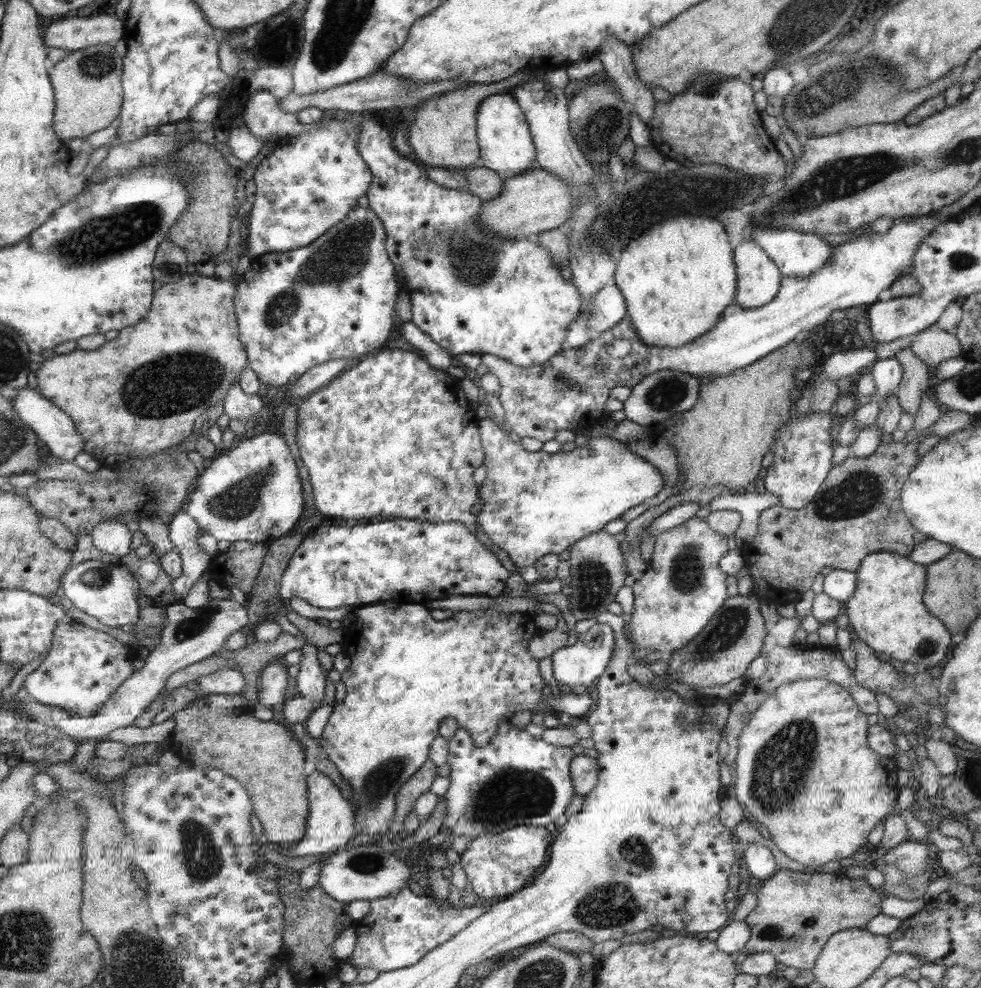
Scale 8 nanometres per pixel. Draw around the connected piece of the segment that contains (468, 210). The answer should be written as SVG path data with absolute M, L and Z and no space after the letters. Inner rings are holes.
M359 120L359 132L357 133L357 152L364 158L365 164L368 165L372 173L372 183L369 185L367 201L369 208L383 222L385 233L388 234L386 247L388 249L388 258L399 272L404 274L403 290L409 293L409 300L412 301L411 324L415 324L418 330L429 336L442 350L449 354L487 354L501 357L508 360L509 363L519 365L521 368L530 367L531 365L539 365L547 362L550 356L556 355L564 345L565 332L569 328L569 323L577 320L581 314L581 295L577 291L575 285L571 282L563 280L556 266L552 264L552 256L545 247L541 247L533 238L521 238L513 241L501 241L497 238L490 238L490 235L481 233L476 228L477 212L480 212L482 201L479 197L472 196L472 193L461 191L460 189L448 189L442 185L438 185L436 181L429 180L429 176L423 176L423 168L419 168L417 164L413 164L406 157L401 158L393 148L391 148L391 138L387 131L381 130L375 122L371 120ZM453 248L455 252L459 252L457 257L449 256L449 250Z

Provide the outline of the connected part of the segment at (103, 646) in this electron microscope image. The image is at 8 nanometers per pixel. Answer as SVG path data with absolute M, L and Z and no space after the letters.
M67 617L58 624L53 647L45 660L30 673L23 687L37 703L60 707L73 715L95 716L133 674L131 663L135 658L132 646Z

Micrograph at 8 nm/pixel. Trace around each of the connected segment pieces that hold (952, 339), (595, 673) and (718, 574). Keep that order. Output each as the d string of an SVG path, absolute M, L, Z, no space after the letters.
M935 324L918 332L915 342L911 342L908 350L924 361L931 371L934 371L941 361L961 354L956 336L938 328Z
M601 622L594 623L588 631L580 634L571 646L563 646L555 650L551 655L552 674L560 690L573 689L575 686L589 687L593 680L599 679L606 669L611 648L614 646L614 636L611 627Z
M696 516L685 520L680 526L673 526L661 534L654 536L654 547L651 558L640 579L631 586L634 596L633 608L624 621L622 630L625 630L636 648L641 652L659 651L670 652L688 644L708 624L716 610L721 607L725 594L725 572L719 570L719 559L728 551L727 538L713 532L705 518Z

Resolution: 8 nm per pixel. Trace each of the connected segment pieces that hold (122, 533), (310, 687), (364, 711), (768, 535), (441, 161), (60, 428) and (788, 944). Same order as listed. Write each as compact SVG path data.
M117 519L105 520L92 530L92 544L100 550L104 557L119 560L129 555L132 534L126 524Z
M306 643L300 648L302 657L297 664L297 677L292 685L301 697L311 702L314 709L320 708L325 694L325 680L322 667L317 662L317 647Z
M375 603L356 607L352 611L356 619L344 628L344 637L340 642L341 651L350 658L348 669L340 673L340 680L345 685L346 696L340 704L332 708L329 719L323 728L323 733L316 741L322 749L325 762L339 771L345 784L351 786L351 794L354 796L351 802L356 802L353 804L353 813L356 813L354 820L357 822L357 835L363 833L368 836L368 841L372 841L372 835L385 833L387 824L393 818L397 790L407 782L412 774L415 774L428 762L429 748L439 732L440 723L445 718L453 718L458 723L459 728L469 732L474 744L480 748L480 746L488 744L490 738L495 735L498 722L509 720L517 712L530 711L534 708L542 696L543 680L539 678L537 659L531 658L527 654L527 642L532 636L525 636L525 631L527 631L527 626L533 622L533 615L531 614L523 612L505 614L505 612L485 608L485 610L473 610L473 612L453 612L451 617L437 621L429 616L425 606L415 603L397 605L396 608L388 608L383 603Z
M917 440L911 442L879 443L869 456L855 458L848 456L838 465L833 465L825 483L821 484L815 498L803 508L793 510L775 505L766 508L759 514L757 533L749 543L743 542L742 556L746 565L751 570L752 584L761 588L761 580L765 586L779 586L779 590L789 592L805 592L815 578L815 574L823 566L833 569L855 572L860 567L860 562L871 553L895 552L899 556L907 557L917 543L923 542L926 534L913 528L901 508L901 489L909 473L916 467L919 456L915 454Z
M517 72L507 79L489 84L457 85L437 95L431 95L415 103L413 119L407 132L407 142L413 154L430 167L441 167L461 171L478 164L480 160L479 141L476 137L477 104L492 94L509 93L515 86L529 79L530 73Z
M27 385L17 390L17 393L13 396L13 408L25 420L25 424L29 424L37 432L42 443L49 447L50 452L57 458L71 462L75 460L77 454L85 452L85 440L83 440L73 418L46 396L43 396L37 388L33 389Z
M778 868L755 892L757 904L744 918L751 935L743 951L773 954L785 967L811 970L828 938L841 930L863 929L881 912L879 904L885 895L883 888L871 889L864 877Z

